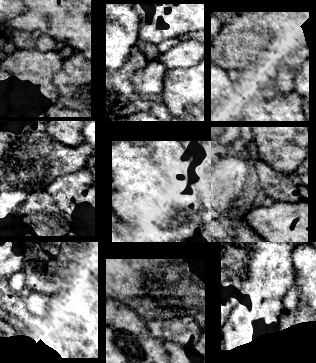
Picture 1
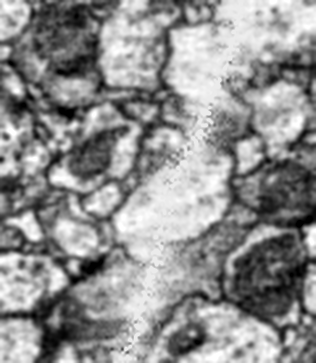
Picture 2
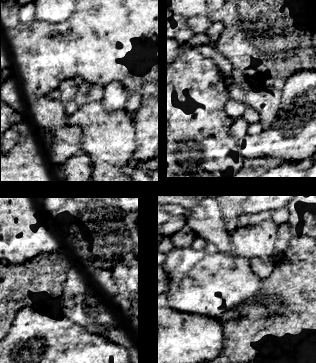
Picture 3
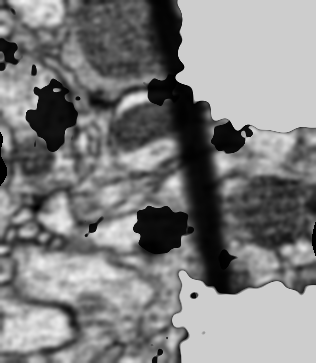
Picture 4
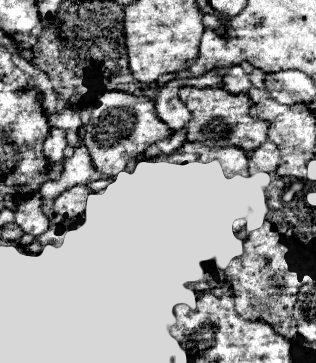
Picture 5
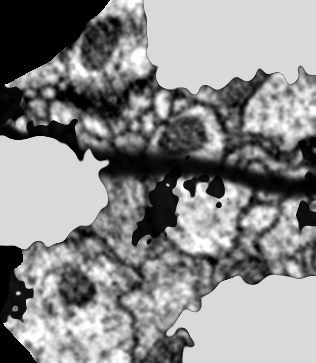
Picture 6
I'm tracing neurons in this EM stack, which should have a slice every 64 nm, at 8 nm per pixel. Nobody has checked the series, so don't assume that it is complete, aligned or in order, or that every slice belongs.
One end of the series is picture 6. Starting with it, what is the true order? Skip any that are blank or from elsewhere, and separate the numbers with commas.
6, 5, 4, 3, 2, 1

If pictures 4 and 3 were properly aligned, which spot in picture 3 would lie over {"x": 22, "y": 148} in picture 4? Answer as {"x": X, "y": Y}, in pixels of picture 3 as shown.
{"x": 171, "y": 138}

